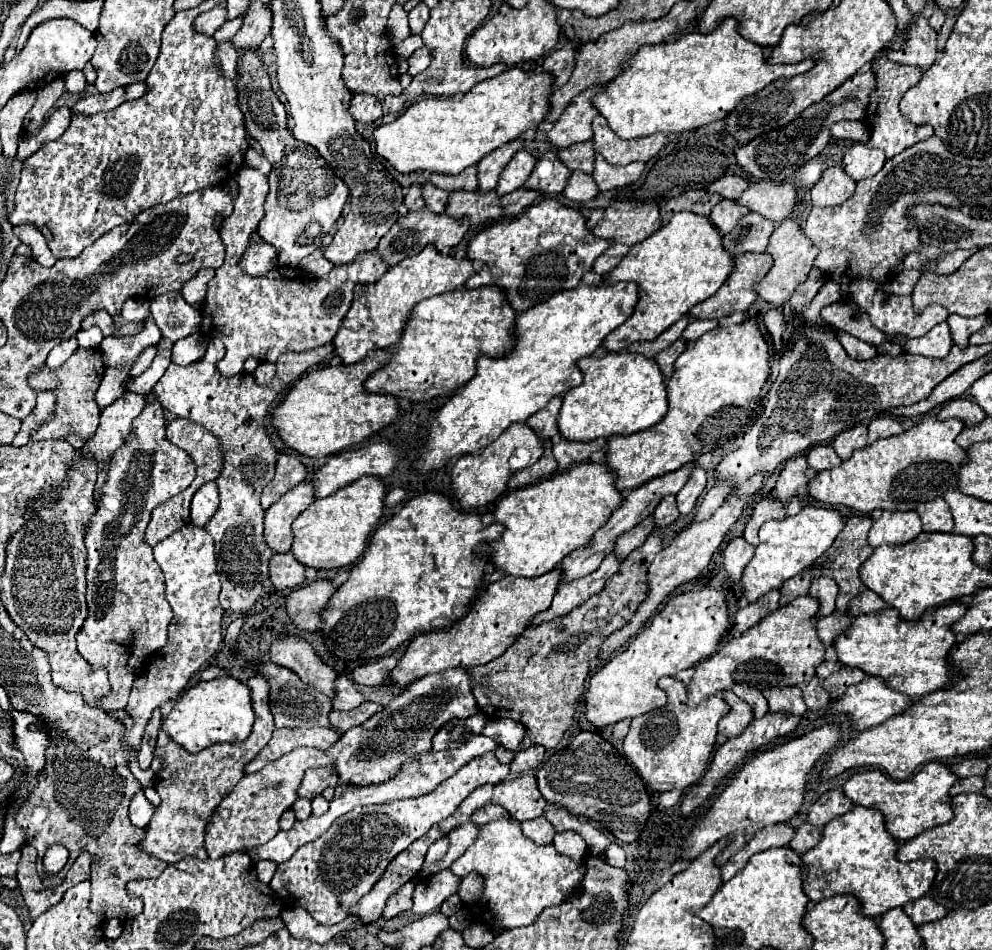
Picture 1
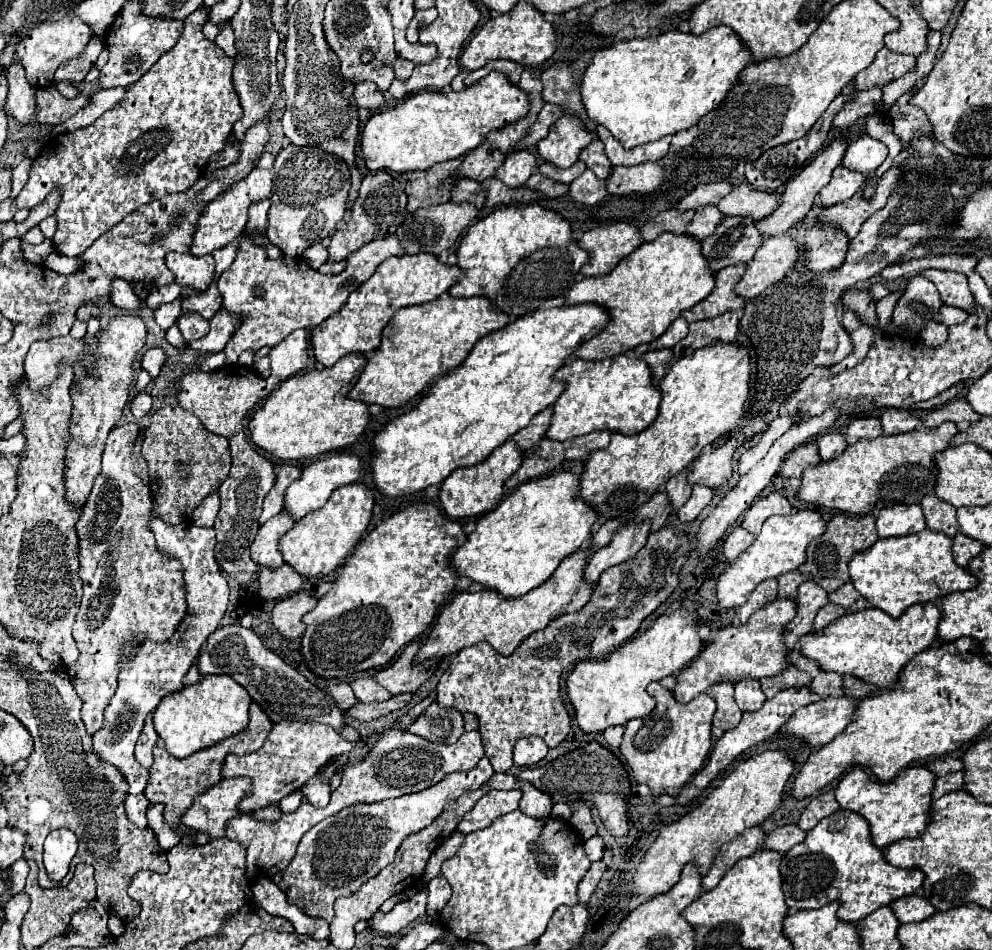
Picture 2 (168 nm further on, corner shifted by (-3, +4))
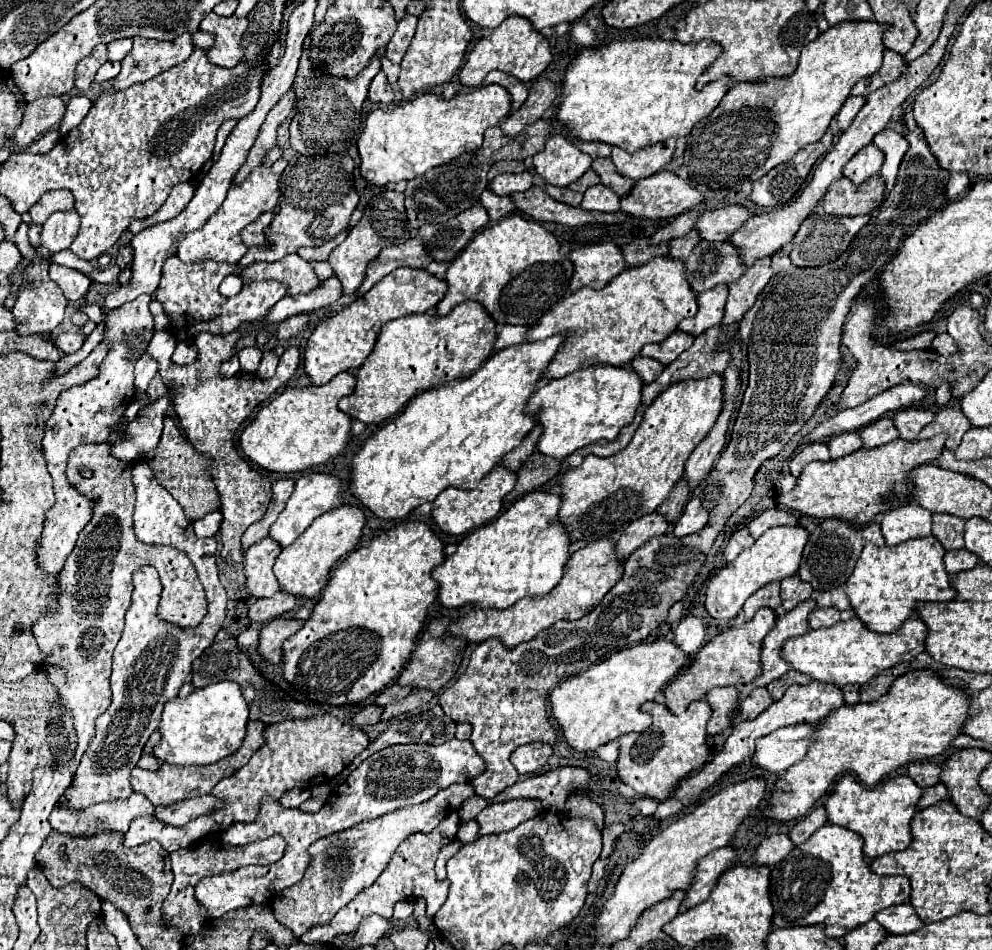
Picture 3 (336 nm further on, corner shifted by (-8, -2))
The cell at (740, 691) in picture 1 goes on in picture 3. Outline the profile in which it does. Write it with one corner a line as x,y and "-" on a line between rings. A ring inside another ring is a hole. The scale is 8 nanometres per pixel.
756,687
756,691
752,691
752,695
748,695
748,699
742,703
740,717
742,719
754,719
762,711
766,711
770,707
770,703
772,703
772,697
768,695
766,687

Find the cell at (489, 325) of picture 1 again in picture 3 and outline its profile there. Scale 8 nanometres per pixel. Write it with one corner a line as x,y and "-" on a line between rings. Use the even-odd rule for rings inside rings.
478,303
456,305
448,315
408,315
386,323
376,347
356,373
356,389
338,407
362,423
382,423
398,415
416,395
444,385
448,379
468,377
490,357
496,343
492,317

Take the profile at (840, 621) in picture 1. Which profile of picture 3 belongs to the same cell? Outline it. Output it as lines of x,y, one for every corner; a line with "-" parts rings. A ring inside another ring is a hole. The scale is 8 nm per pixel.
816,607
810,615
810,629
832,627
838,621
840,621
840,611
838,609
820,609
820,607

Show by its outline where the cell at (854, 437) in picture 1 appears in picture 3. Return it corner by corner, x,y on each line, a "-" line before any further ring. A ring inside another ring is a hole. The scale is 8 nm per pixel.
882,417
882,419
878,419
878,421
874,421
874,423
866,425
866,427
862,427
858,433
860,433
860,439
862,439
862,443
864,443
866,449
890,443
890,441
894,441
894,439
900,437
898,431
896,431
896,427
892,425
892,417

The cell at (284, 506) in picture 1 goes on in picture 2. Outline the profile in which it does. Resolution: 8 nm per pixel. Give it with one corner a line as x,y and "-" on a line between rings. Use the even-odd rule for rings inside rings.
279,513
273,519
269,519
265,525
261,525
249,547
251,559
261,567
269,567
269,569
281,567
283,557
277,549
277,543
281,535
285,535
291,527
293,527
293,521
287,513

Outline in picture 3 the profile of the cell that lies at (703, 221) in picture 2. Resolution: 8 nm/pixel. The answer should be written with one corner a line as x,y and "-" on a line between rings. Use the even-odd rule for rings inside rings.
692,229
692,231
690,231
688,235
684,235
684,237
672,239
672,241
670,241
670,257
686,259
686,257
694,251
696,243
700,243
700,235
698,235
696,229

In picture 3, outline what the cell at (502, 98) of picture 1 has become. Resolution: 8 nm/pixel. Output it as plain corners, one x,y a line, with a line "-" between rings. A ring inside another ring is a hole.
500,85
478,87
468,95
444,99
442,95
418,95
394,111
376,109
368,115
358,139
362,159
360,173
374,185
408,181
424,175
428,169
450,163
464,151
476,151
488,127
498,125
510,113
510,97

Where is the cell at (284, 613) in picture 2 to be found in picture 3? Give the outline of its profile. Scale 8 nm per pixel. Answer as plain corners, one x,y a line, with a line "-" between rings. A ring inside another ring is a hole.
276,617
272,619
262,631
260,631
260,655
272,663
282,661
282,643
292,637
300,627
304,625
302,619
284,619

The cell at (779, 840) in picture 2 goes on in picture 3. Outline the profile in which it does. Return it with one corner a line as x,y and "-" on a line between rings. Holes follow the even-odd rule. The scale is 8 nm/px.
772,835
758,845
756,863
758,865
774,865
776,861
784,859
792,849
794,849
794,843
788,835

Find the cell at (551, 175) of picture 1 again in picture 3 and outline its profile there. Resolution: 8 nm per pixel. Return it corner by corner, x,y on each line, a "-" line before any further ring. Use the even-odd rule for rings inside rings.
588,169
576,183
570,183
568,187
570,187
572,191
580,191
580,193
584,193
588,187
592,187
592,185
596,185
596,183
600,183
600,177
598,177
592,169

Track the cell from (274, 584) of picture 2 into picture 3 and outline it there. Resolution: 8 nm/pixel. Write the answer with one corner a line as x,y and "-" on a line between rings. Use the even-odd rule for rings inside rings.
276,591
276,595
268,599
254,599
248,609
248,617
252,621
270,621
276,619
296,607
296,595
288,595
288,591

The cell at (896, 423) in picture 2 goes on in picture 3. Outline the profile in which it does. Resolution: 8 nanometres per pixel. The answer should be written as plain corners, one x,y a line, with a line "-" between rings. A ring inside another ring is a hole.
908,407
908,409
902,409
894,415
894,425
898,427
902,439
914,441
914,439
918,439
918,433
928,423
932,423
932,419
934,419
932,411
922,409
922,407

